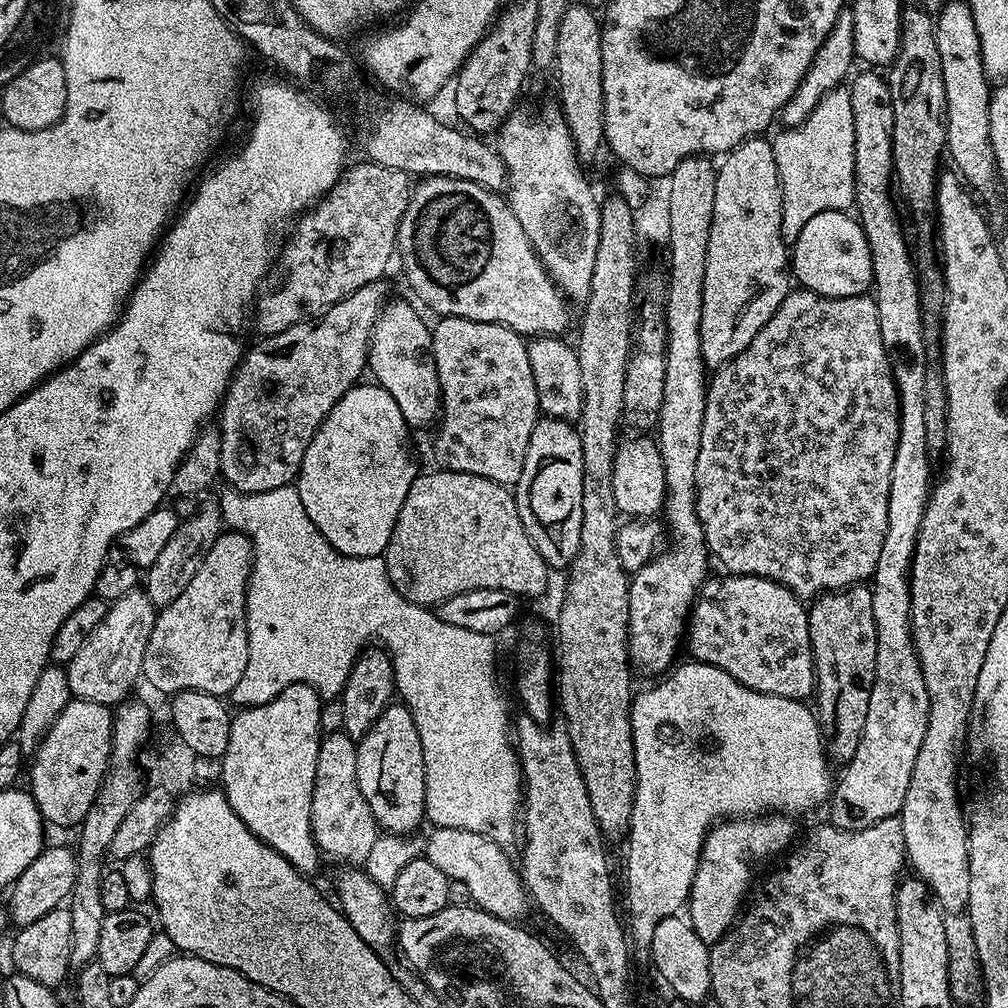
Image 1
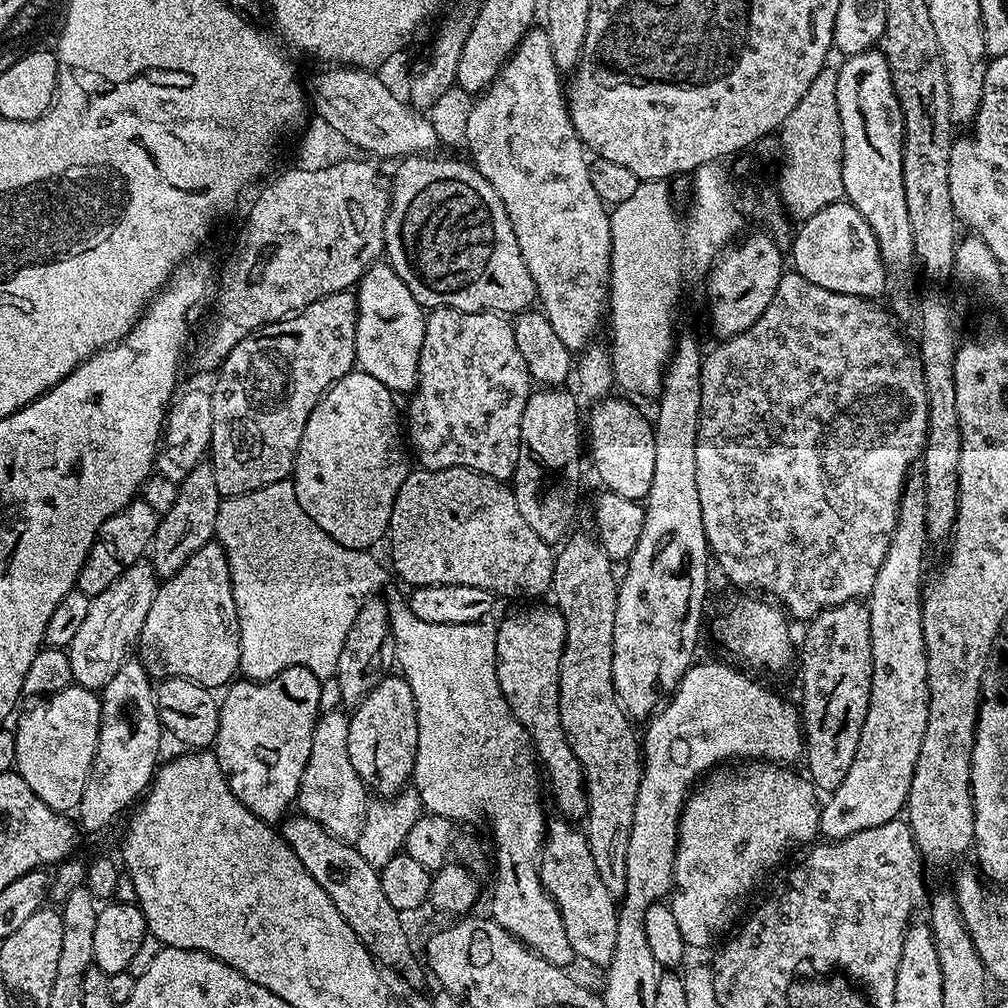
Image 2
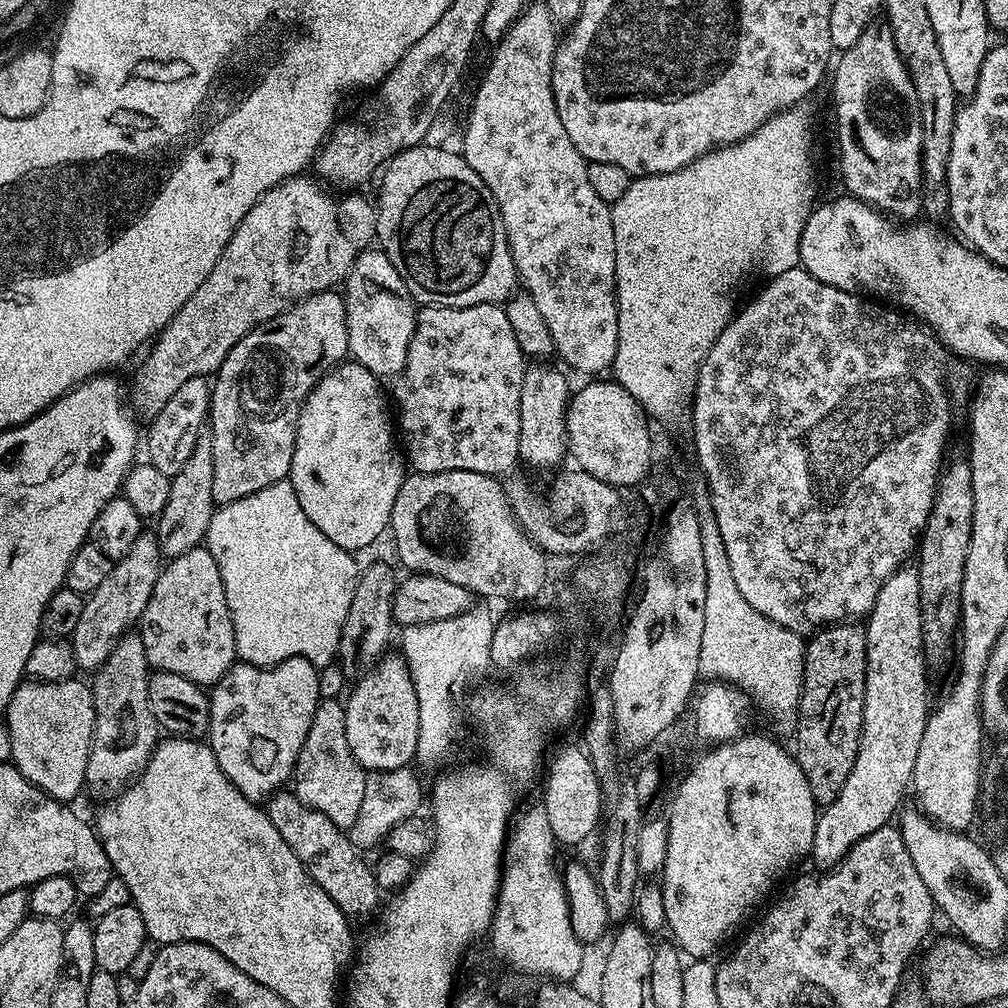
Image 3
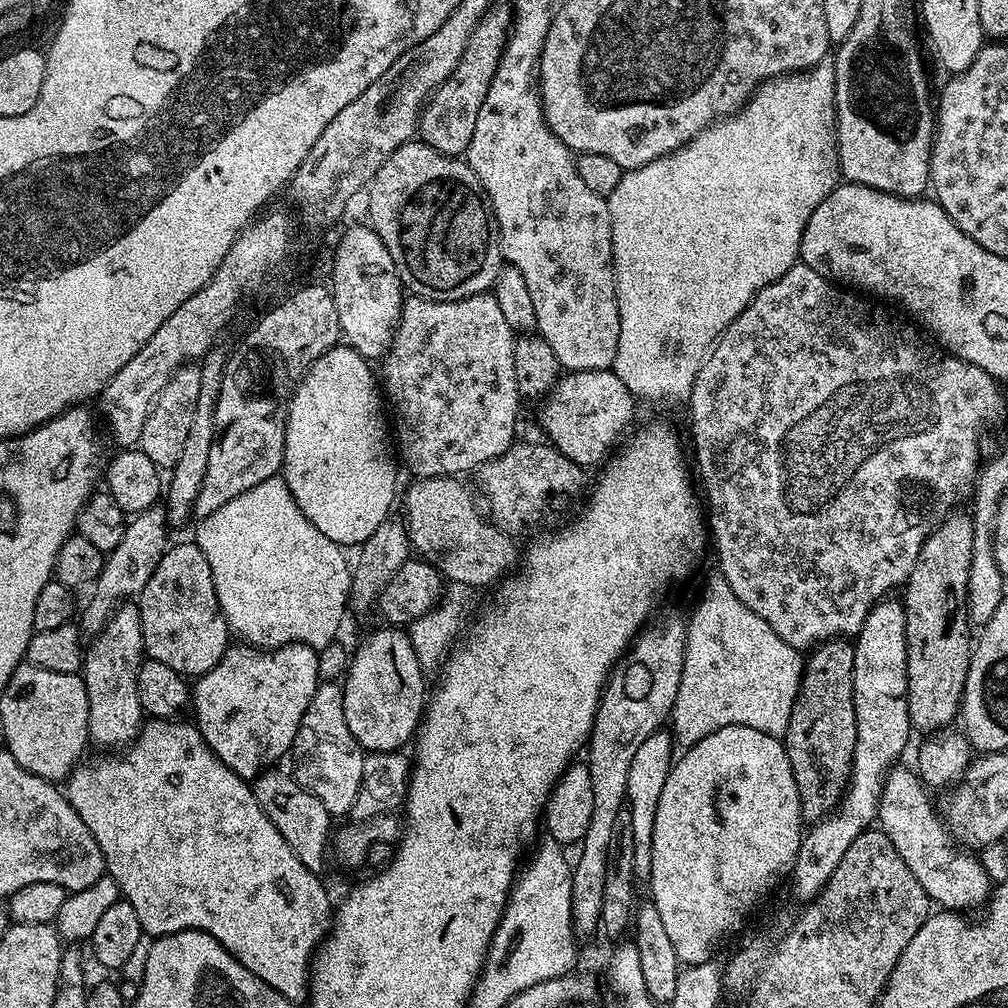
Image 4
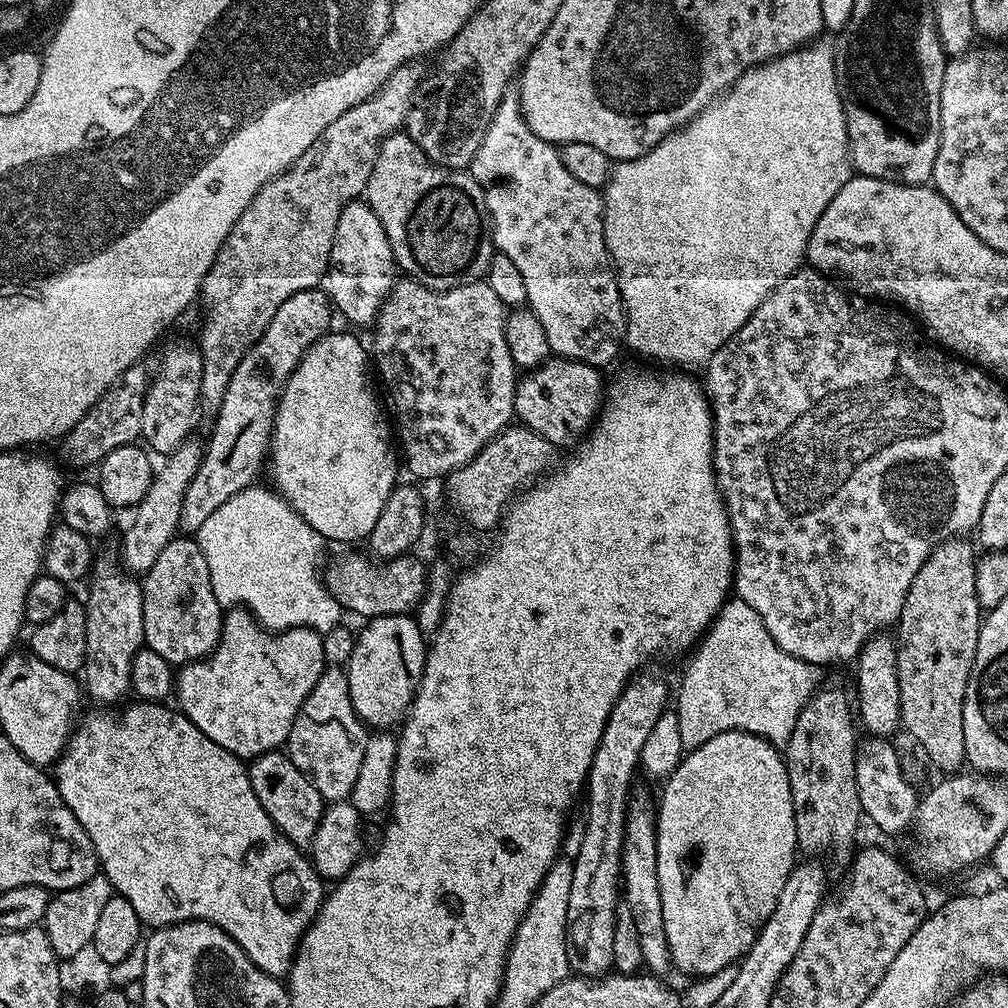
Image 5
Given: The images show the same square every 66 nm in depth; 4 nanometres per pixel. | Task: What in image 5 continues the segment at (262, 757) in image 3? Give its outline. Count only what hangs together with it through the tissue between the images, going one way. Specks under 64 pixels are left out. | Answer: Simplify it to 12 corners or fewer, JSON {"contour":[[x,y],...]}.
{"contour":[[229,607],[174,696],[245,762],[287,741],[324,673],[321,633]]}

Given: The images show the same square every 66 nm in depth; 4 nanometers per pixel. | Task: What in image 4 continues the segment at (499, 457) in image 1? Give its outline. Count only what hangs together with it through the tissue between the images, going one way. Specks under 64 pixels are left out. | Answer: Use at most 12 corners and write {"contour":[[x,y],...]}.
{"contour":[[409,295],[382,392],[413,477],[517,439],[495,295]]}

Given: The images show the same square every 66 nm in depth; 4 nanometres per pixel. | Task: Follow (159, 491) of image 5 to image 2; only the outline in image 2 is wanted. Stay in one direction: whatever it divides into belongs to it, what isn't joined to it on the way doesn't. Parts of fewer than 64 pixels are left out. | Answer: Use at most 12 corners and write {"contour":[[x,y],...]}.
{"contour":[[151,563],[91,597],[66,649],[79,687],[103,690],[139,645],[154,606]]}

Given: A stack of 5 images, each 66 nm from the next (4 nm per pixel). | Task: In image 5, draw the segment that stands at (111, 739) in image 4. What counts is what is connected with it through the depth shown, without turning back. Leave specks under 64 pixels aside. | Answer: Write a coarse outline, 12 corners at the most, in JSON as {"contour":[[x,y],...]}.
{"contour":[[97,551],[87,581],[83,691],[129,695],[144,590]]}

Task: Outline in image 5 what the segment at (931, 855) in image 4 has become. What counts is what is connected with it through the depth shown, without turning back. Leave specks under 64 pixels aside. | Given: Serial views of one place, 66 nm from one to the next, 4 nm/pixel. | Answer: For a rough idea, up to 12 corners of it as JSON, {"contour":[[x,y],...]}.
{"contour":[[896,748],[856,754],[860,810],[892,836],[913,827],[918,792]]}

